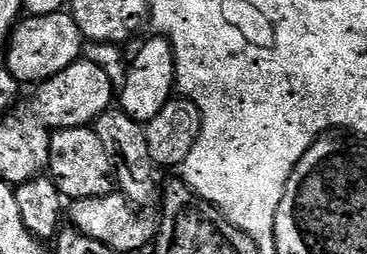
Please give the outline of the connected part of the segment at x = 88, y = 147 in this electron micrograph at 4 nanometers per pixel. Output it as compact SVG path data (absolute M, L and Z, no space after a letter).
M88 126L57 129L48 142L46 170L61 196L68 200L101 198L117 189L109 147Z

